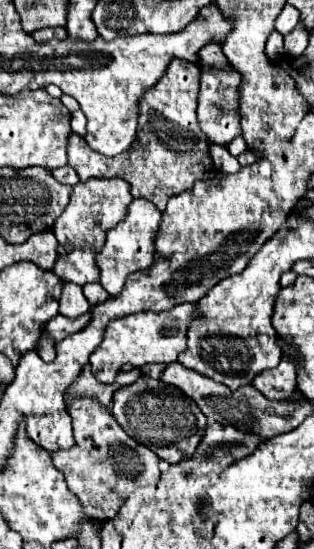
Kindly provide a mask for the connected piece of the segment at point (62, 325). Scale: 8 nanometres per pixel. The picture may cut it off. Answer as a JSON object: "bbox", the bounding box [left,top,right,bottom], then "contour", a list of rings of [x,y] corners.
{"bbox":[40,312,90,342],"contour":[[[90,312],[86,316],[80,316],[80,318],[74,318],[74,320],[66,318],[66,316],[56,316],[54,320],[44,324],[44,328],[40,332],[40,338],[50,338],[54,342],[60,342],[66,336],[82,330],[86,326],[86,320],[90,320]]]}

